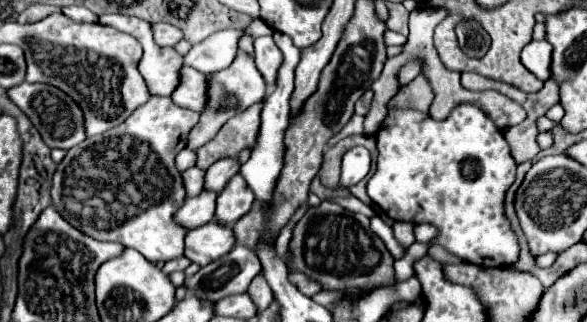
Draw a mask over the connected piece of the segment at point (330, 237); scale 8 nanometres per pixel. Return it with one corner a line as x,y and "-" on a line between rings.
323,202
317,208
307,208
305,216
293,228
291,238
291,262
293,266
319,280
323,290
347,290
355,286
389,284
393,280
393,256
385,244
373,234
369,218
355,214
339,206
337,202

